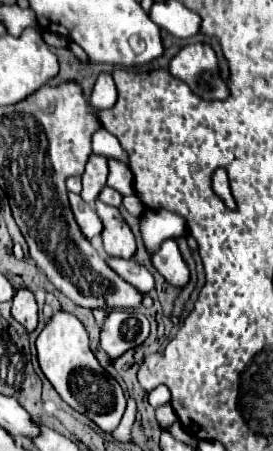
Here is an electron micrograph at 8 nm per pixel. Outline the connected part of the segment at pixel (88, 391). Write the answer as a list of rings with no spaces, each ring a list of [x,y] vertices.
[[[57,311],[45,323],[37,337],[37,357],[43,375],[55,387],[59,397],[75,411],[87,415],[103,431],[113,433],[119,427],[126,407],[126,397],[119,383],[99,365],[89,349],[89,337],[83,323],[67,311]]]

